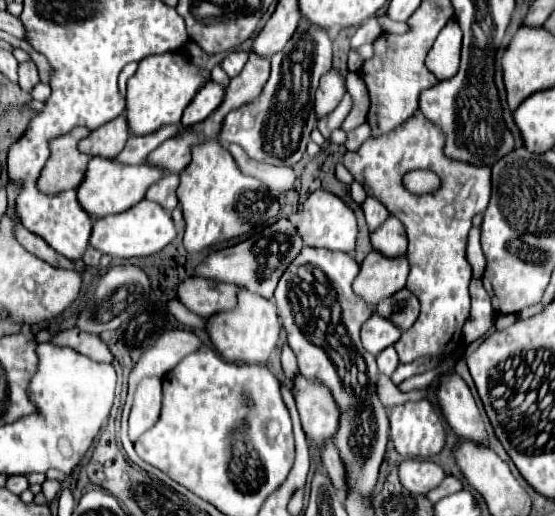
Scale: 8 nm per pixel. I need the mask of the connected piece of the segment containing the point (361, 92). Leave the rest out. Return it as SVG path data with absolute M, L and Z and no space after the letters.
M348 73L346 75L346 87L348 93L352 97L352 109L346 115L346 119L342 121L342 129L350 131L354 127L358 127L360 123L366 123L366 115L368 115L368 91L366 85L360 81L360 77L356 73Z

